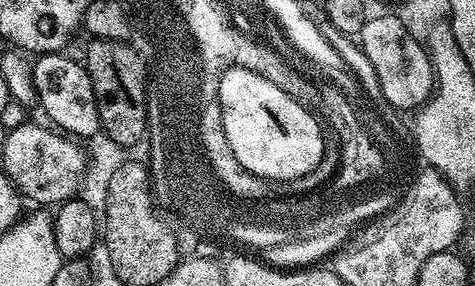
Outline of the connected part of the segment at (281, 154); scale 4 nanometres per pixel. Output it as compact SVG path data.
M236 66L226 67L221 73L221 80L217 84L217 97L221 103L223 130L227 134L227 142L235 158L239 158L242 168L271 182L277 182L277 180L301 182L318 166L323 155L323 134L321 133L323 124L304 108L304 103L300 99L284 93L265 76Z

